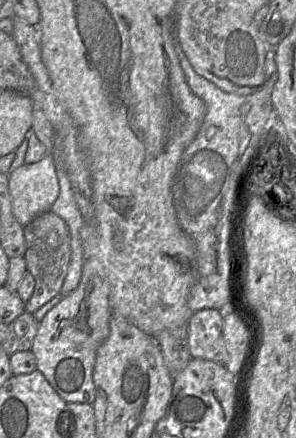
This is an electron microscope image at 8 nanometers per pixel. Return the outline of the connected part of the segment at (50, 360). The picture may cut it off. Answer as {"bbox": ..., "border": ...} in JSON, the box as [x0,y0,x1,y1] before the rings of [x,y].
{"bbox":[30,260,110,403],"border":[[[85,260],[78,287],[66,294],[39,323],[30,349],[36,359],[36,369],[66,403],[94,403],[96,353],[110,332],[109,293],[110,283],[101,262]]]}

